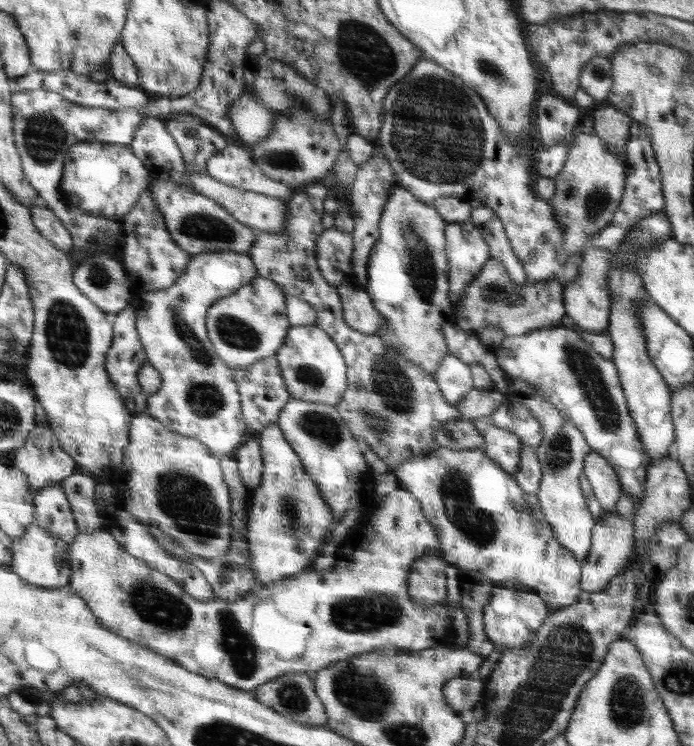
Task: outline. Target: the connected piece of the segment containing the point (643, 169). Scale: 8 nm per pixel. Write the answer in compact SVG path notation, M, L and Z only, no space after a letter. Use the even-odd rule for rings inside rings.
M641 128L640 134L636 138L629 138L626 142L626 150L624 150L624 159L626 166L626 190L622 196L622 204L614 213L614 220L605 229L598 230L599 234L594 236L589 245L592 248L606 248L614 250L619 248L627 236L628 231L632 227L636 227L636 223L652 213L659 212L664 209L665 200L663 195L663 186L661 180L661 172L654 149L648 138L646 138L646 129Z

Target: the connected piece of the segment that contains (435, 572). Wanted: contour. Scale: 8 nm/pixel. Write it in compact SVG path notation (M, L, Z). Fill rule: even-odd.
M436 554L422 556L410 566L408 593L412 601L423 607L434 607L448 596L448 577L444 575L448 563Z

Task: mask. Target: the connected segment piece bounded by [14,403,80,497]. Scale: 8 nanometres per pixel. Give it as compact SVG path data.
M40 403L36 404L36 414L36 428L29 434L25 445L14 453L16 456L14 462L22 470L22 474L26 474L26 478L29 479L30 490L34 497L38 490L61 482L80 470L78 463L60 447L59 440L50 429L48 415Z

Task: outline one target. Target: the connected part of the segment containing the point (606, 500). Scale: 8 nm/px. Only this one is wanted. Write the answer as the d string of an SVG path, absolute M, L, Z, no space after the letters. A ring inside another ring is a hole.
M594 452L585 461L585 475L588 478L596 500L607 512L614 512L614 504L620 498L620 478L616 478L613 465L608 459Z

